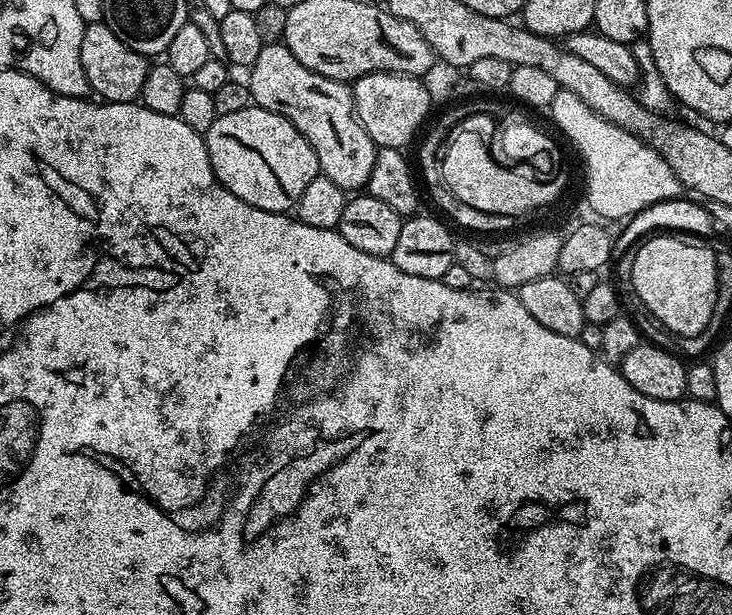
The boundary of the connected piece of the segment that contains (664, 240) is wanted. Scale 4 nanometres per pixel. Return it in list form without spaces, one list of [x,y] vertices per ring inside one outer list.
[[[656,234],[645,239],[634,253],[633,292],[644,303],[653,321],[675,336],[697,336],[706,330],[716,305],[716,252],[708,249],[704,242],[680,234]]]

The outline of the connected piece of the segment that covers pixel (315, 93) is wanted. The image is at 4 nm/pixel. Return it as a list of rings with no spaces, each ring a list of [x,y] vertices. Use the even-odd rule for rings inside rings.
[[[268,42],[258,54],[258,62],[254,62],[247,73],[246,83],[252,92],[252,103],[255,107],[265,108],[286,118],[300,131],[302,138],[306,138],[306,142],[310,142],[320,163],[320,171],[323,176],[330,178],[330,182],[338,182],[338,186],[342,186],[346,190],[360,190],[367,185],[370,170],[374,170],[374,158],[378,149],[370,138],[370,134],[366,134],[359,118],[356,117],[356,103],[352,100],[351,87],[345,81],[331,80],[329,76],[323,76],[302,66],[302,62],[298,62],[298,58],[294,58],[294,54],[288,49],[287,44]]]

